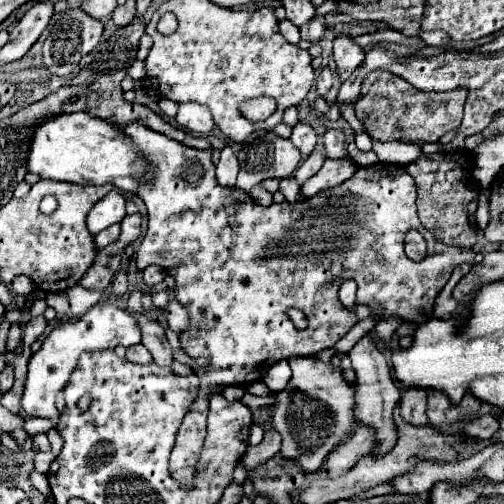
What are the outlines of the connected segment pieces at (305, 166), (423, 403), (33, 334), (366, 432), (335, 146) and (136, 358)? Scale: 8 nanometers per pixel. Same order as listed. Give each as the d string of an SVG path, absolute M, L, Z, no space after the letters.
M317 151L311 153L311 155L307 157L307 161L303 161L301 167L295 171L295 179L297 179L297 183L303 185L309 177L313 177L313 175L321 169L323 161L325 161L325 155L323 155L323 153L317 153Z
M405 389L401 395L401 417L405 419L405 423L411 425L427 425L427 415L425 415L425 407L427 407L427 395L423 389Z
M43 315L33 317L33 319L23 327L23 347L25 347L25 349L29 349L29 347L31 347L31 343L33 343L33 341L37 341L37 339L43 335L45 327L47 327L47 321L45 321L45 317L43 317Z
M359 427L345 443L341 443L335 451L331 451L325 463L325 471L329 473L329 477L337 479L339 475L347 473L359 459L363 459L363 455L369 455L373 447L375 439L371 429Z
M329 129L325 133L325 151L329 159L351 159L345 151L345 133L337 129Z
M139 343L137 347L129 347L129 349L127 349L127 359L133 361L133 363L141 363L141 365L149 365L149 363L153 363L151 353L149 353L141 343Z

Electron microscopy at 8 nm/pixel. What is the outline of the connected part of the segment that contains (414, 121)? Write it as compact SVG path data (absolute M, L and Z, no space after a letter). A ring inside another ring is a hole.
M371 71L363 79L361 99L355 103L355 113L373 139L435 143L441 139L441 135L461 125L465 99L467 89L457 89L449 93L419 93L411 83L407 83L401 77L395 77L389 71ZM391 79L393 79L393 93L391 93Z

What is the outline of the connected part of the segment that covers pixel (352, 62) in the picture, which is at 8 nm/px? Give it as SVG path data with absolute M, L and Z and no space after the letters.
M339 35L333 41L333 59L335 59L335 65L337 65L339 79L345 81L361 65L361 61L365 59L365 51L351 37Z

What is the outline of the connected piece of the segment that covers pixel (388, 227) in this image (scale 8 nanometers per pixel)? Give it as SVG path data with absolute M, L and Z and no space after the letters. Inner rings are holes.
M131 123L123 127L123 131L145 153L151 165L155 165L155 181L139 189L139 197L145 201L149 213L149 227L139 245L137 269L143 271L149 265L159 265L175 279L175 299L189 313L189 327L179 335L181 347L193 359L205 357L211 361L207 369L193 369L201 379L199 397L185 415L171 453L171 473L179 483L189 483L191 477L195 477L195 463L203 449L207 429L207 403L213 393L219 393L227 385L251 385L259 381L279 359L331 349L355 325L355 313L343 307L337 297L339 285L345 279L357 281L355 303L369 305L373 315L395 315L401 321L421 325L431 319L435 297L449 281L453 269L475 257L471 249L441 245L431 231L421 227L415 209L415 181L401 165L375 163L371 167L361 167L345 183L321 191L311 199L261 207L241 189L229 189L217 183L211 151L187 147L139 123ZM407 229L419 229L427 241L427 257L419 263L407 259L403 251ZM289 307L305 311L309 321L305 331L295 329L291 319L287 319L285 311Z

